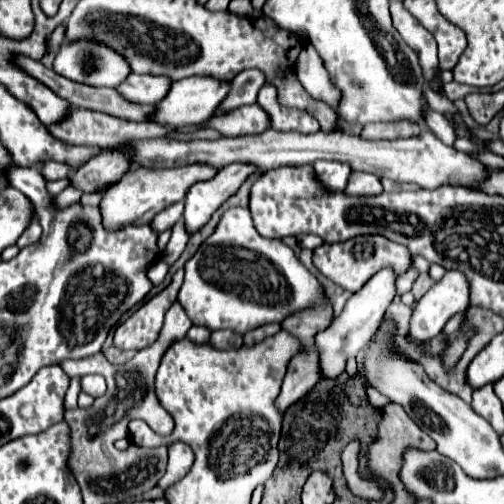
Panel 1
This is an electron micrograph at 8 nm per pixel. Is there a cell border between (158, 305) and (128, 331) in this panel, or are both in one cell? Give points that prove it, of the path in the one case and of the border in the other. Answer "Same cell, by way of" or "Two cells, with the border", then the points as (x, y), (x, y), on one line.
Same cell, by way of (130, 325)

